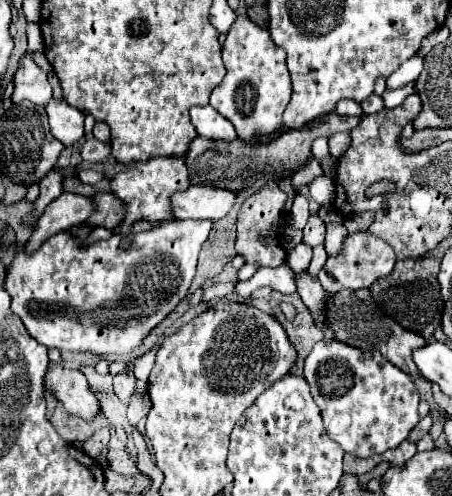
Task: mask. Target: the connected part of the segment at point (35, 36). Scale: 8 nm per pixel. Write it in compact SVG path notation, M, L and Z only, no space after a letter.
M29 23L27 25L27 39L29 39L29 49L31 51L43 51L45 45L43 45L43 35L41 35L41 29L37 23Z

